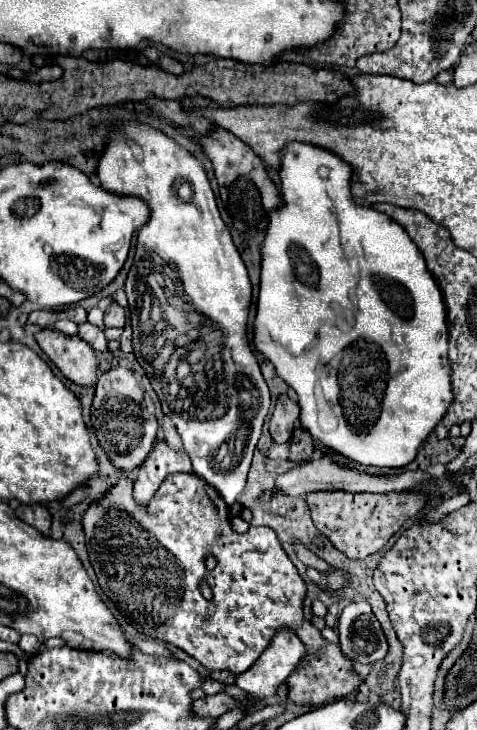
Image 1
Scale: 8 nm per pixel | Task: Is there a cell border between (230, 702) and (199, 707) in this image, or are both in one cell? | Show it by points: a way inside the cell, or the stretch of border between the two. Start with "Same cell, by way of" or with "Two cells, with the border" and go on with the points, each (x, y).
Same cell, by way of (217, 700), (203, 709)

